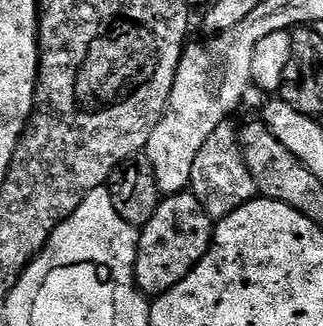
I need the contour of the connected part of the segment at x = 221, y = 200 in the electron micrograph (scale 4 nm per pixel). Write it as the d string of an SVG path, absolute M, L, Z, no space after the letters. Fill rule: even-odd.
M226 121L207 137L203 149L199 149L199 157L195 157L195 165L191 165L191 181L188 190L203 205L203 209L215 221L220 221L239 209L245 203L258 198L259 192L241 152L241 136L238 128Z

